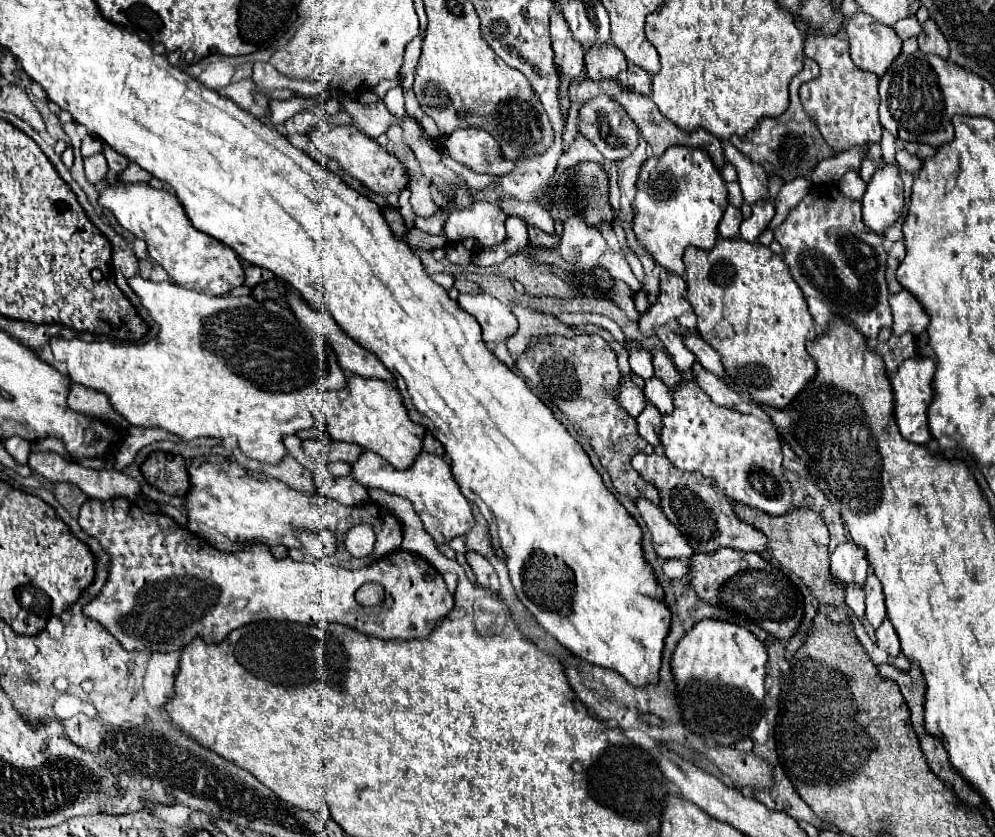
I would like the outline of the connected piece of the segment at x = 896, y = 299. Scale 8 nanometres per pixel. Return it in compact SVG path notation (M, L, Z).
M900 291L896 295L890 295L890 307L894 315L894 325L892 331L894 335L902 333L914 333L920 335L928 327L928 313L924 307L920 307L920 301L914 299L910 291Z

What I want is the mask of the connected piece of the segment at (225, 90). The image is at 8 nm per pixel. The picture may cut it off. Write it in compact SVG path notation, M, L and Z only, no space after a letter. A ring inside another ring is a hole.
M244 79L244 81L238 81L238 83L230 83L228 87L222 87L218 89L220 95L232 99L236 105L240 105L242 109L250 109L250 95L254 93L254 81L250 79Z

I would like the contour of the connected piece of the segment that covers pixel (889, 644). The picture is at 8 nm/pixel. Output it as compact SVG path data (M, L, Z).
M884 619L882 627L876 629L876 643L878 643L880 649L888 651L888 655L892 655L892 657L902 651L902 649L900 649L898 635L896 635L896 631L894 631L894 627L892 627L892 623L890 623L888 619Z

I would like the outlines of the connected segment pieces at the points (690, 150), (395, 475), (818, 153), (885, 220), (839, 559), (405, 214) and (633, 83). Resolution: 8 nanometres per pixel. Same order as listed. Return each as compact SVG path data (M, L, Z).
M674 145L668 147L662 157L648 159L640 169L634 201L634 231L656 263L670 273L682 275L682 255L688 245L710 249L718 241L718 223L726 205L726 185L710 155L698 147Z
M364 451L356 463L352 463L352 477L364 487L384 489L394 495L402 495L412 501L418 517L424 523L424 529L434 537L436 543L448 543L454 537L464 537L474 527L474 513L470 501L460 493L456 481L452 479L450 465L444 457L422 451L412 467L406 471L394 469L386 459L378 453Z
M806 59L806 61L804 61L804 69L802 69L798 75L792 77L792 81L790 81L790 105L788 105L788 109L786 109L780 117L776 117L776 119L766 119L766 123L772 123L772 125L770 125L772 129L770 129L770 139L768 139L768 143L756 143L756 129L750 131L744 139L738 137L738 135L730 137L730 141L732 141L746 157L750 157L752 161L758 159L760 165L766 169L768 175L770 175L770 173L776 173L776 175L784 177L786 181L792 181L792 179L796 179L796 177L806 175L808 171L812 171L812 167L814 167L818 161L822 161L824 157L826 157L826 159L828 159L828 157L834 157L834 155L828 155L828 151L832 151L832 149L826 147L826 141L822 139L822 135L820 135L816 123L804 113L804 109L802 109L802 105L800 105L800 99L798 99L798 89L800 89L800 85L806 83L806 81L816 79L818 73L820 73L818 63L812 61L812 59Z
M882 163L882 167L872 175L862 197L862 217L864 223L876 231L884 233L902 213L904 195L898 165Z
M844 541L836 547L836 551L830 555L832 561L832 579L836 583L842 583L844 587L850 583L864 583L866 571L868 571L868 559L864 555L864 549L858 547L854 541Z
M408 186L405 187L399 194L399 212L408 229L412 229L414 227L415 217L414 210L409 202L410 195L411 192L408 189Z
M628 65L628 89L648 95L650 93L650 81L652 81L652 77L648 71L634 67L634 65Z

